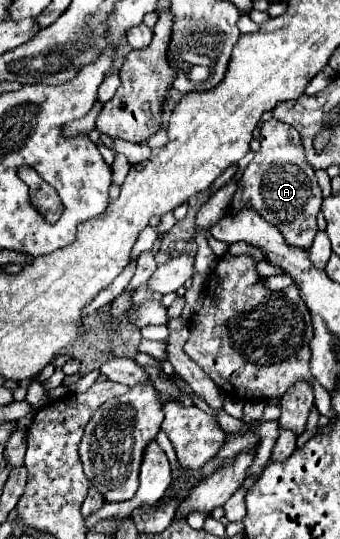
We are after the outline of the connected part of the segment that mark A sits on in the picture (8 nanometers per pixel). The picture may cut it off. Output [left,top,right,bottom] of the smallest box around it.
[229,119,323,251]

